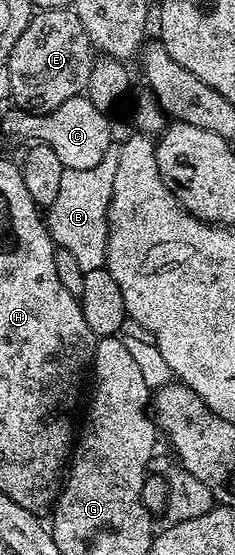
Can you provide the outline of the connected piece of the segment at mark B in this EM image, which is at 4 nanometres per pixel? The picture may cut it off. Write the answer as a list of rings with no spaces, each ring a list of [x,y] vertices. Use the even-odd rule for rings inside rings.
[[[110,153],[110,157],[100,159],[96,167],[102,169],[102,173],[98,173],[102,189],[82,189],[82,197],[74,197],[74,169],[66,169],[64,179],[60,179],[60,191],[56,194],[56,203],[48,206],[48,212],[44,217],[55,246],[63,254],[66,252],[79,265],[82,273],[101,269],[106,263],[108,207],[112,199],[112,179],[116,179],[114,153]]]

